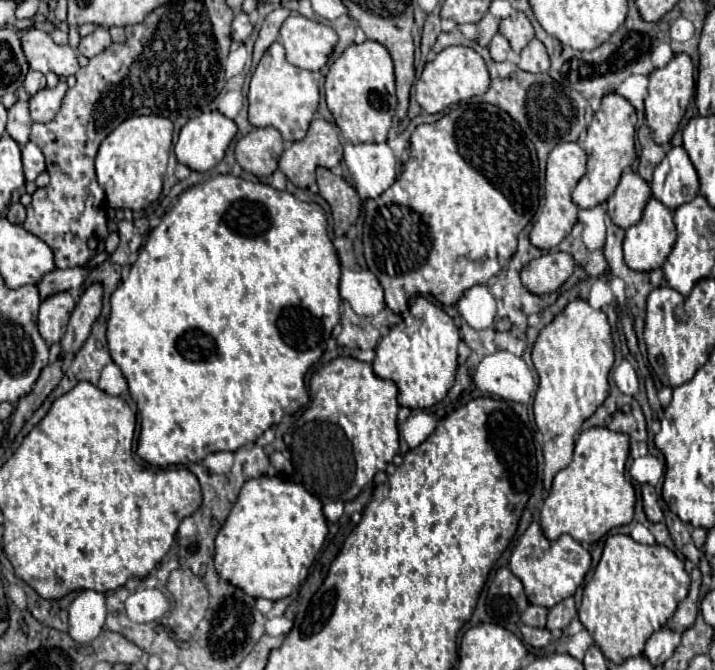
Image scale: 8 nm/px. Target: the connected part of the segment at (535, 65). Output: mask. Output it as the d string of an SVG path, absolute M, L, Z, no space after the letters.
M532 40L522 52L520 52L520 62L518 68L532 72L532 74L544 74L550 68L550 58L546 54L546 48L540 40Z

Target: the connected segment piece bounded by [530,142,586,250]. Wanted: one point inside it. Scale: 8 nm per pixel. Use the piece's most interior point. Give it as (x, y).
(567, 162)

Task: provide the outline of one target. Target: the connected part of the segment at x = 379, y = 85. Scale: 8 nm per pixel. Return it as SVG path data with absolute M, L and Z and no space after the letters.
M374 40L350 44L326 74L326 104L346 142L384 142L396 112L394 68L388 50Z

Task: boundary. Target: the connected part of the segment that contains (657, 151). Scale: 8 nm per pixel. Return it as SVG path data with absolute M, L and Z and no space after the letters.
M646 124L640 126L638 130L638 140L642 144L642 152L640 152L640 164L638 164L638 174L646 180L646 182L652 182L652 172L656 168L656 164L666 156L664 148L658 146L652 136L650 136L650 130Z

